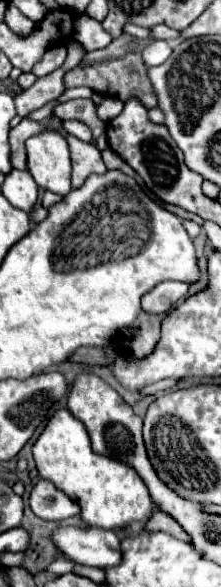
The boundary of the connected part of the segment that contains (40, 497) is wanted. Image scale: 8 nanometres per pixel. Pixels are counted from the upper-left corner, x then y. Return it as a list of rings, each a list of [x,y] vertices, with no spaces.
[[[39,480],[31,492],[31,510],[43,520],[65,520],[79,514],[79,504],[61,492],[53,482]]]

